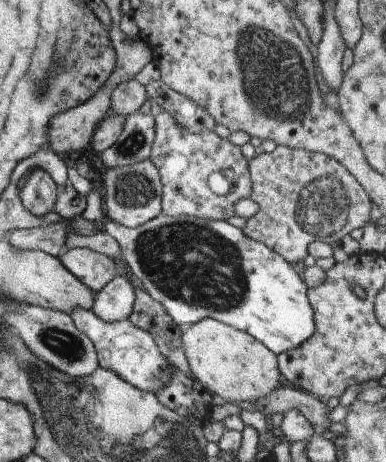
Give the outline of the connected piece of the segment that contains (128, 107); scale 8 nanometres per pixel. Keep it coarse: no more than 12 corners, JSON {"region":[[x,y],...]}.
{"region":[[129,79],[110,88],[110,108],[133,114],[148,98],[145,87]]}

